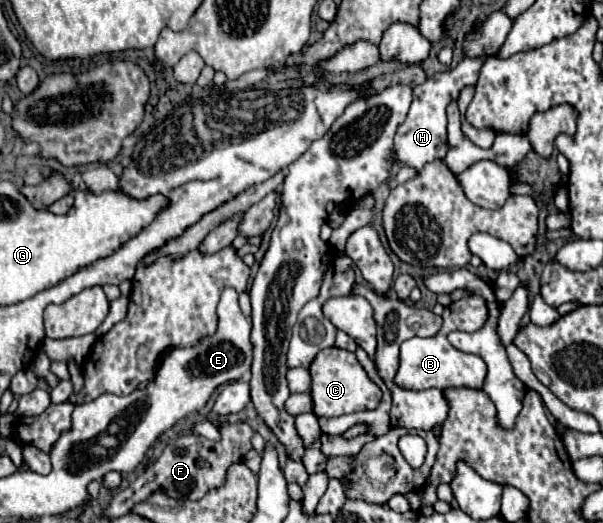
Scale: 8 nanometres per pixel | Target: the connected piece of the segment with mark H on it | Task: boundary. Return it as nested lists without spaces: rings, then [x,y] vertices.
[[[480,55],[480,57],[464,57],[458,67],[442,71],[432,75],[428,81],[424,81],[422,85],[414,87],[414,101],[412,107],[408,111],[406,121],[398,127],[396,137],[394,137],[394,161],[400,161],[404,165],[410,167],[424,167],[426,163],[434,161],[434,159],[442,159],[448,151],[448,143],[446,143],[446,107],[450,101],[458,99],[458,93],[464,85],[474,85],[478,81],[480,69],[484,65],[484,61],[488,59],[488,55]]]

